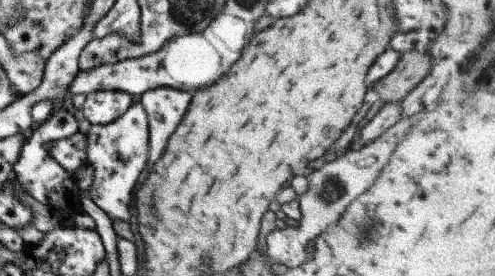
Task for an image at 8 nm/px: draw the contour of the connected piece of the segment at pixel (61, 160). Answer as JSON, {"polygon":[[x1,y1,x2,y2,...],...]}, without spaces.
{"polygon":[[75,134,57,141,52,141,48,146,48,154,61,166,66,169,70,179,73,179,74,171,84,165,87,139,85,134]]}

